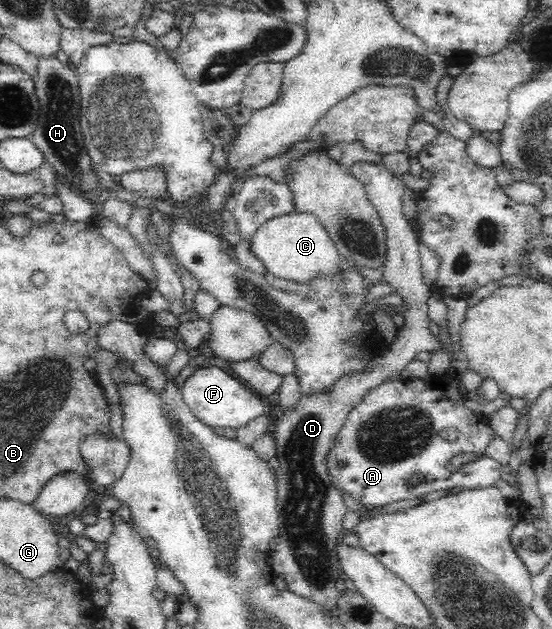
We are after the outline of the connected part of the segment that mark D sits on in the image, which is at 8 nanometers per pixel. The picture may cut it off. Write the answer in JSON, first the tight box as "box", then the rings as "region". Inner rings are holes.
{"box":[266,162,442,609],"region":[[[354,162],[351,173],[363,184],[368,200],[375,205],[380,222],[384,227],[384,244],[387,260],[383,264],[383,279],[404,299],[405,323],[382,359],[376,359],[358,374],[346,375],[336,380],[330,390],[320,396],[300,396],[298,403],[288,407],[275,430],[276,457],[280,467],[276,471],[276,510],[279,516],[280,544],[275,550],[268,550],[266,563],[275,576],[288,582],[288,590],[313,600],[316,604],[334,609],[340,596],[336,581],[342,574],[337,558],[336,544],[342,532],[342,521],[348,512],[340,492],[332,486],[326,469],[326,452],[332,446],[336,432],[342,428],[350,410],[357,406],[373,388],[380,384],[400,379],[401,372],[418,353],[435,353],[442,348],[428,328],[427,299],[431,287],[424,285],[421,276],[419,242],[414,230],[402,213],[402,196],[406,186],[400,176],[394,174],[382,162]]]}

